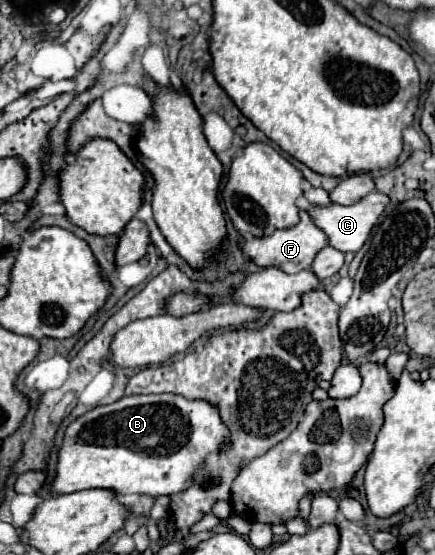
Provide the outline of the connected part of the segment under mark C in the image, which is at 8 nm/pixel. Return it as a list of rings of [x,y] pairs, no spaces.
[[[372,191],[368,193],[366,197],[362,197],[360,201],[356,201],[354,205],[336,205],[336,203],[330,203],[330,205],[314,205],[314,207],[308,207],[308,213],[312,217],[312,221],[324,231],[324,235],[328,237],[328,245],[346,253],[346,251],[352,251],[356,253],[364,241],[368,239],[372,227],[376,225],[378,217],[382,215],[384,207],[388,203],[388,197],[378,193],[378,191]]]

